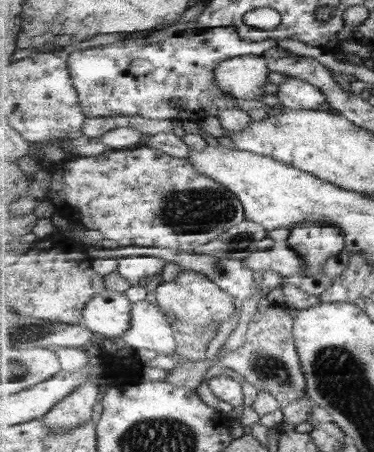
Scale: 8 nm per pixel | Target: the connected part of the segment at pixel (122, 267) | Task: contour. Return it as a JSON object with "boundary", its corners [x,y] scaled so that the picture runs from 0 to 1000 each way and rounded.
{"boundary":[[[406,566],[332,569],[316,575],[310,600],[342,619],[348,631],[364,633],[372,617],[385,617],[385,613],[417,619],[447,580],[441,573]]]}

